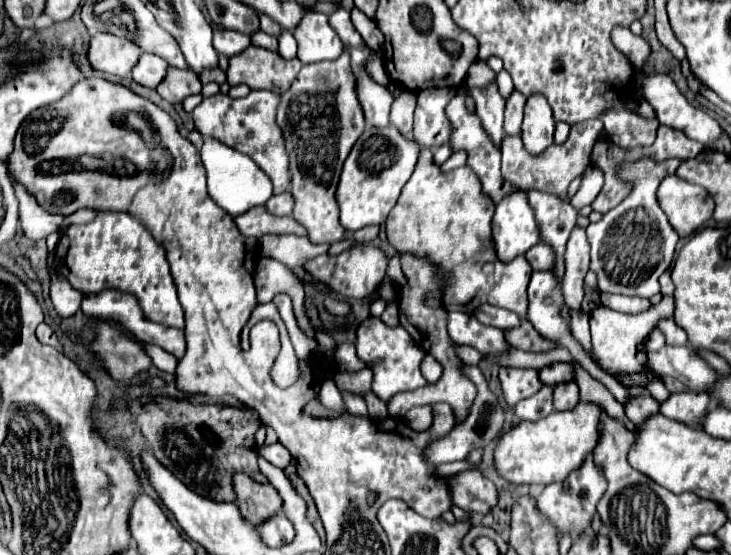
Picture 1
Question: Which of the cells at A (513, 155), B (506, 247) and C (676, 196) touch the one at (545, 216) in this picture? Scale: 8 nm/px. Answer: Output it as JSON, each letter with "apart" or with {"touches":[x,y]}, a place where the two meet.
{"A":{"touches":[548,193]},"B":{"touches":[534,216]},"C":"apart"}

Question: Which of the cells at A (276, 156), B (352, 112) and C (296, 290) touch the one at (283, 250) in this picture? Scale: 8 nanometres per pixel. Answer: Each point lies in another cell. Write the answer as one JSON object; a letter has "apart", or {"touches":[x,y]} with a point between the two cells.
{"A":"apart","B":{"touches":[316,243]},"C":{"touches":[278,261]}}

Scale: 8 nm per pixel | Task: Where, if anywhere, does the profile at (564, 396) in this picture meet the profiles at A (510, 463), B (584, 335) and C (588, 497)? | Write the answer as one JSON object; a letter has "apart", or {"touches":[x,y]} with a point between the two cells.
{"A":{"touches":[567,409]},"B":"apart","C":"apart"}

